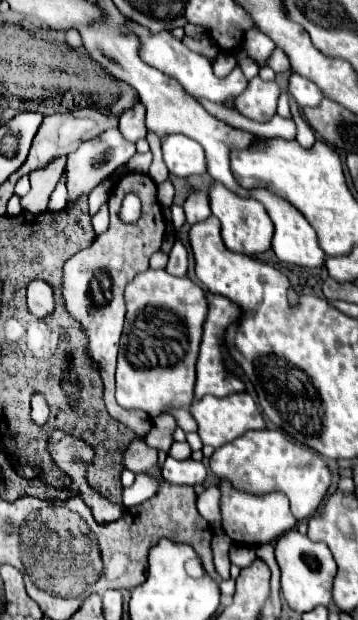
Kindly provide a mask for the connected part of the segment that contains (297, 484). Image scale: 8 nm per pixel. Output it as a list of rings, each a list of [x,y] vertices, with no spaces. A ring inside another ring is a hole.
[[[249,430],[223,448],[217,448],[209,468],[219,478],[229,478],[247,492],[283,492],[291,502],[291,514],[301,522],[311,518],[331,486],[331,470],[325,460],[303,444],[287,440],[281,430]]]

